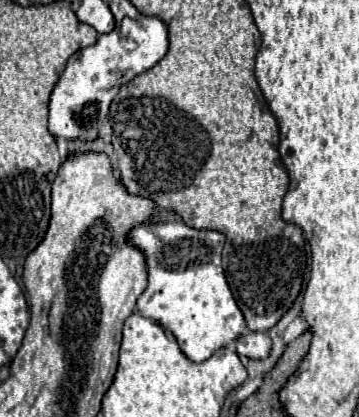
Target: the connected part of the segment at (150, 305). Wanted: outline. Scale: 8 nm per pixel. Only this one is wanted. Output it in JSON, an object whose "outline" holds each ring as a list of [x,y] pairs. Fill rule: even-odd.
{"outline":[[[181,221],[143,223],[133,229],[129,241],[145,253],[149,267],[149,285],[137,299],[137,309],[143,317],[169,329],[187,359],[201,363],[243,333],[245,317],[231,295],[221,265],[225,237],[219,231],[197,231]]]}

